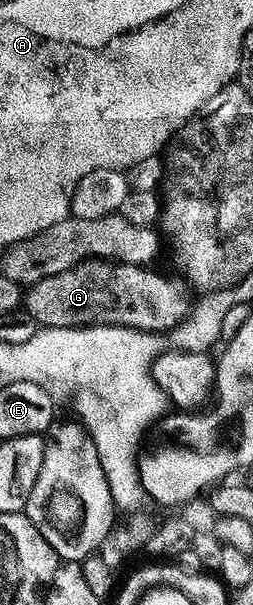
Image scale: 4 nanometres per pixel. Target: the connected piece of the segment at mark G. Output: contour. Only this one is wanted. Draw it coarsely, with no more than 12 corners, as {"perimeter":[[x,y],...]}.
{"perimeter":[[84,259],[24,292],[41,327],[169,333],[186,288]]}

